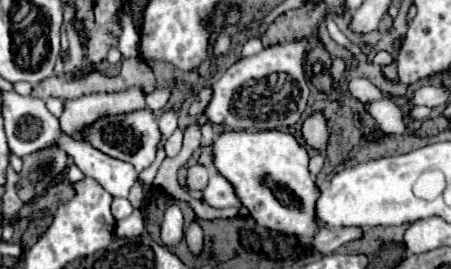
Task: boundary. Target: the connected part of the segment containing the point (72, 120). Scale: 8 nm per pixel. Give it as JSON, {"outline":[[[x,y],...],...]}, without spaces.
{"outline":[[[129,87],[119,93],[91,93],[91,95],[65,101],[65,111],[59,123],[65,133],[73,135],[75,139],[81,139],[77,131],[81,131],[85,123],[93,123],[93,119],[101,115],[129,113],[145,107],[147,107],[145,91],[139,87]]]}

